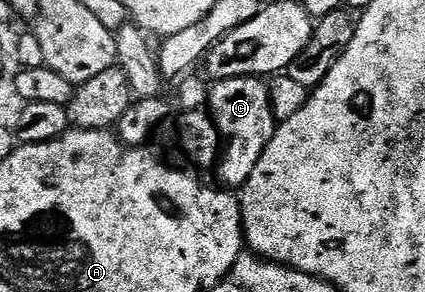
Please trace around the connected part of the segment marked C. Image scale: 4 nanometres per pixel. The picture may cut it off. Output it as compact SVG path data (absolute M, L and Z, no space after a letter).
M258 76L233 77L214 81L210 85L205 104L208 109L211 107L209 117L221 144L223 140L223 149L215 160L215 172L224 180L224 185L242 185L251 173L252 165L263 152L269 139L268 102L268 85Z

